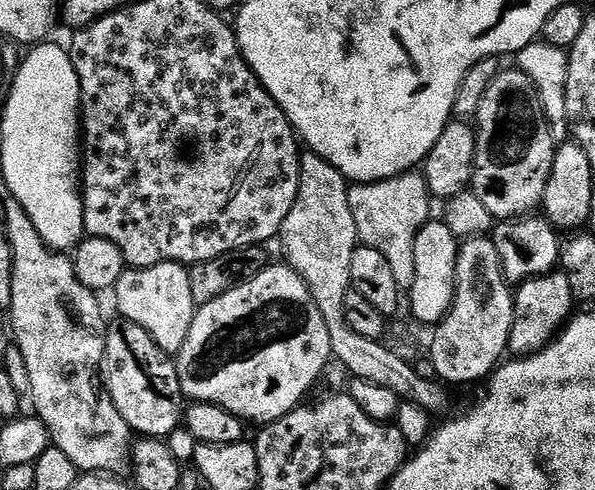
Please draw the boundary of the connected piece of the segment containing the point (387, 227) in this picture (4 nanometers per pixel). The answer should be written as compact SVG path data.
M400 174L371 184L354 183L348 189L351 218L355 220L358 241L366 248L379 250L395 274L398 289L408 289L413 282L413 237L430 219L431 193L422 177Z

